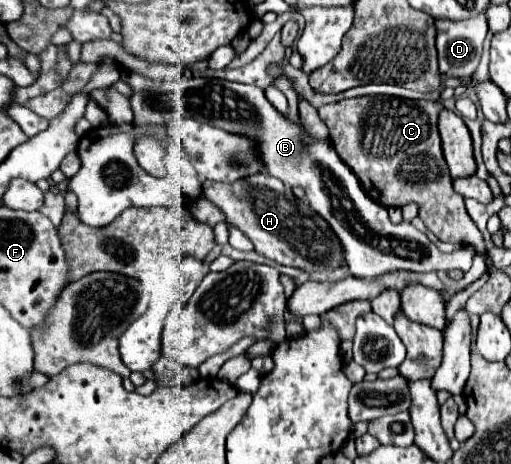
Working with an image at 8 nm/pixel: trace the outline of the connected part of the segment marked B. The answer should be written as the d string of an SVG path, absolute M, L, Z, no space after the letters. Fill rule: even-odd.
M122 70L120 80L132 88L130 104L136 124L166 124L174 118L188 116L236 132L238 136L250 136L256 140L256 154L264 170L282 180L286 186L300 186L314 212L318 212L330 228L336 232L340 246L344 248L344 260L350 274L358 278L374 278L392 270L464 270L468 272L476 256L476 248L460 246L450 254L440 252L420 230L410 222L392 224L382 204L374 202L364 190L358 176L348 168L334 152L328 140L314 140L306 134L304 124L280 114L264 96L262 88L246 86L240 82L228 82L220 78L180 78L158 82L138 72ZM172 100L172 104L168 104Z

